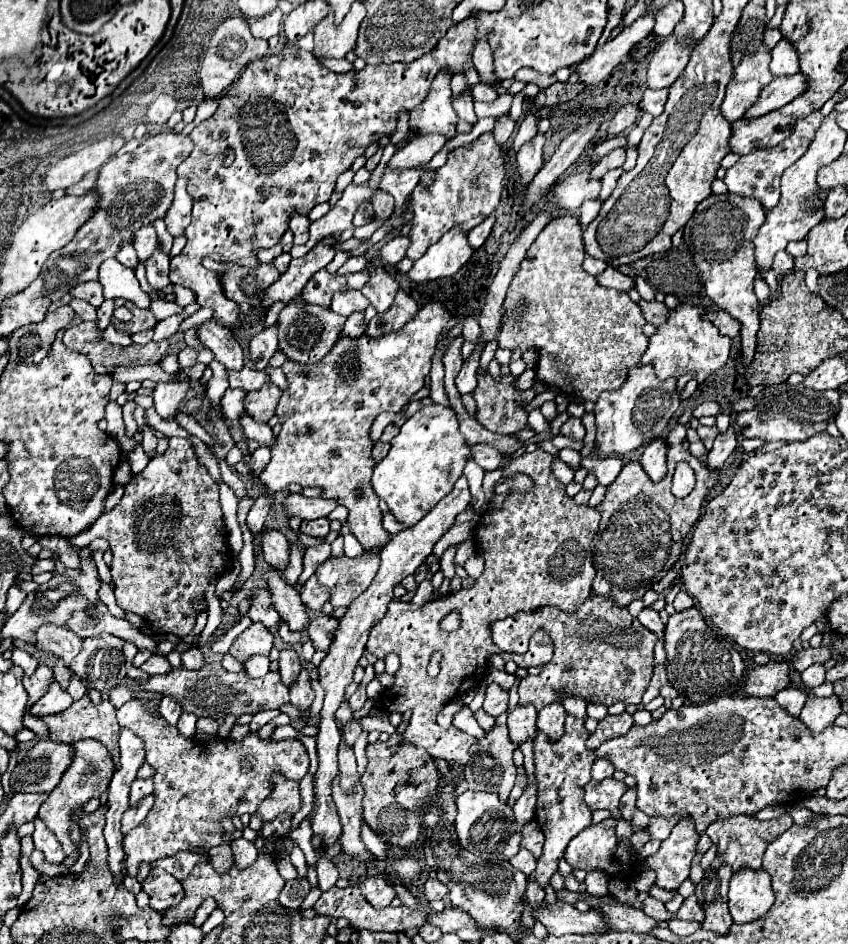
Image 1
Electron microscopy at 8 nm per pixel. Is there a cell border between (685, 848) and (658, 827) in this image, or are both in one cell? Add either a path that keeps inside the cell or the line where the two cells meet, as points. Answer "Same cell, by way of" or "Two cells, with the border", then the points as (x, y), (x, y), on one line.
Two cells, with the border (661, 842), (671, 835), (673, 828), (680, 820), (690, 816)

